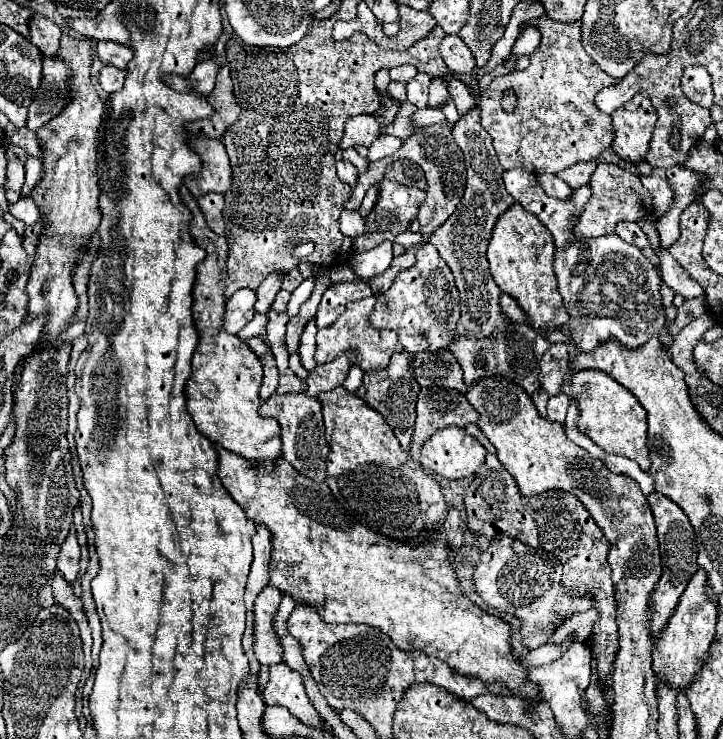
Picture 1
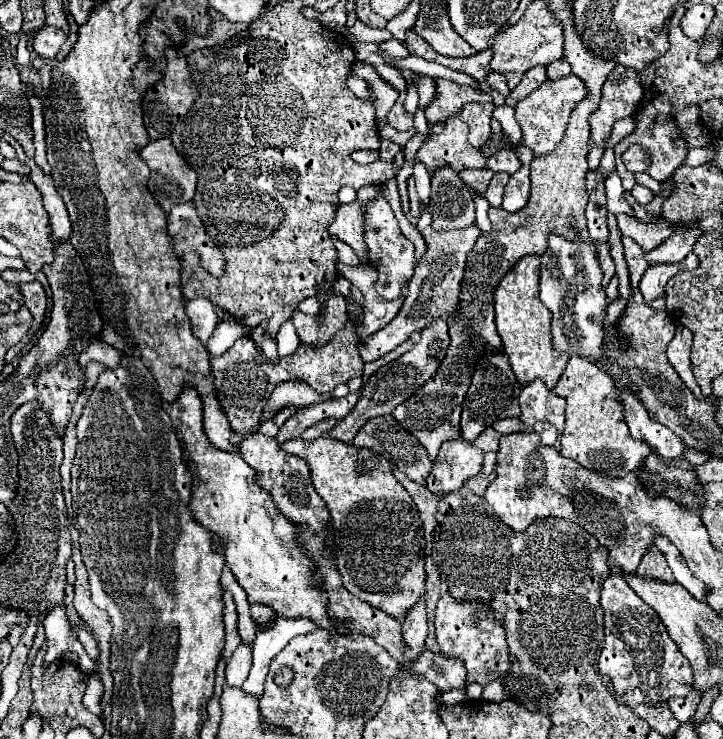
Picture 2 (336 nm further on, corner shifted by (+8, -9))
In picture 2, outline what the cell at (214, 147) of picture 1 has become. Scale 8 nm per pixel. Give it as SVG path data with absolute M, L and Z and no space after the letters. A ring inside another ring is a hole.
M170 138L152 140L140 154L152 170L148 190L156 194L154 198L164 212L170 212L174 204L194 198L198 174L182 160Z

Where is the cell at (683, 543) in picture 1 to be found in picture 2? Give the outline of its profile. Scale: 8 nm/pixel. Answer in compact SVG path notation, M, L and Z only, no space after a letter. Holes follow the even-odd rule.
M654 544L644 554L644 558L642 558L636 574L642 576L642 578L660 580L660 582L668 582L668 584L676 582L674 576L672 576L672 572L670 572L670 568L668 568L668 564L666 564L666 560L664 560L664 556L662 556L662 552Z

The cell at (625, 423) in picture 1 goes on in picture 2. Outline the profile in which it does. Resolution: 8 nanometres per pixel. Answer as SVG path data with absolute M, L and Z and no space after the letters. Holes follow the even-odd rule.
M570 356L554 392L566 398L566 426L560 438L562 456L576 460L588 470L614 478L622 478L644 464L652 448L648 444L642 444L642 440L634 440L630 436L628 424L624 420L624 410L616 400L614 380L605 370L586 358Z

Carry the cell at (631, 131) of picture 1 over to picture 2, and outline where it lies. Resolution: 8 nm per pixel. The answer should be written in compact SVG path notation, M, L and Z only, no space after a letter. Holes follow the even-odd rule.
M618 64L608 74L608 80L602 86L602 100L598 110L592 112L590 116L592 144L606 148L614 122L632 116L640 100L642 100L642 84L638 72Z

